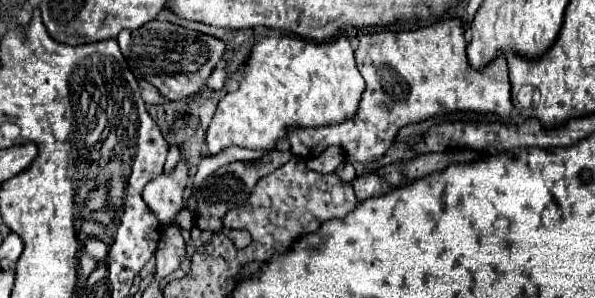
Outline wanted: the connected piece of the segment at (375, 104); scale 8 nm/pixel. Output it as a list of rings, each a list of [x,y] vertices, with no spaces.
[[[459,19],[439,20],[415,31],[375,31],[361,35],[355,63],[367,83],[359,109],[343,123],[287,129],[287,139],[295,155],[307,159],[321,153],[327,145],[339,145],[349,159],[377,161],[407,123],[451,111],[493,111],[501,119],[509,119],[513,111],[505,53],[497,55],[487,67],[473,69],[467,59],[465,27]]]

